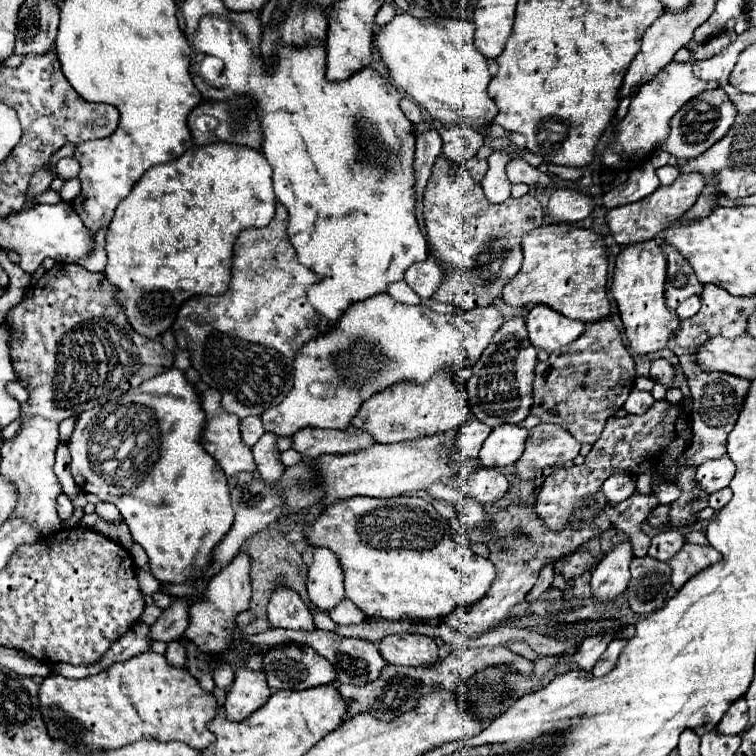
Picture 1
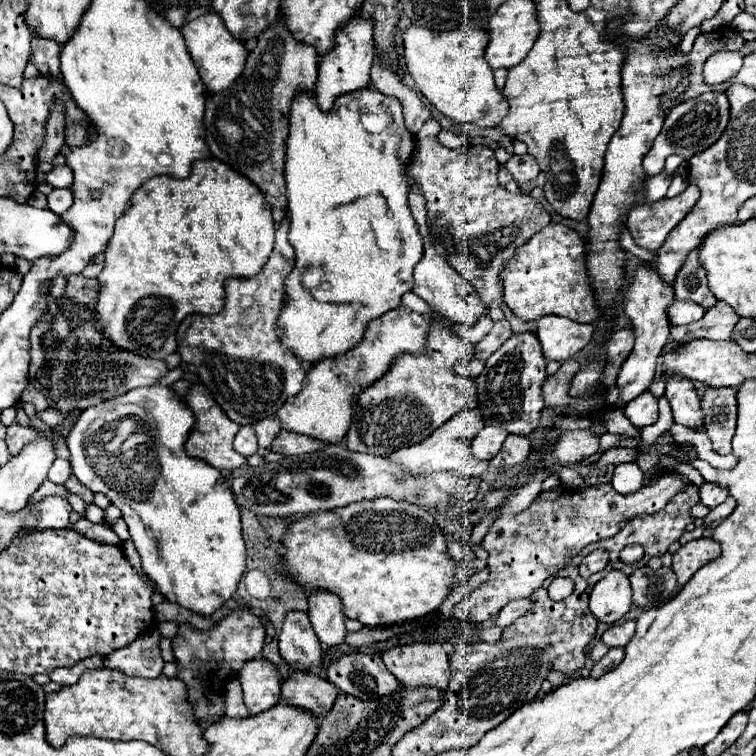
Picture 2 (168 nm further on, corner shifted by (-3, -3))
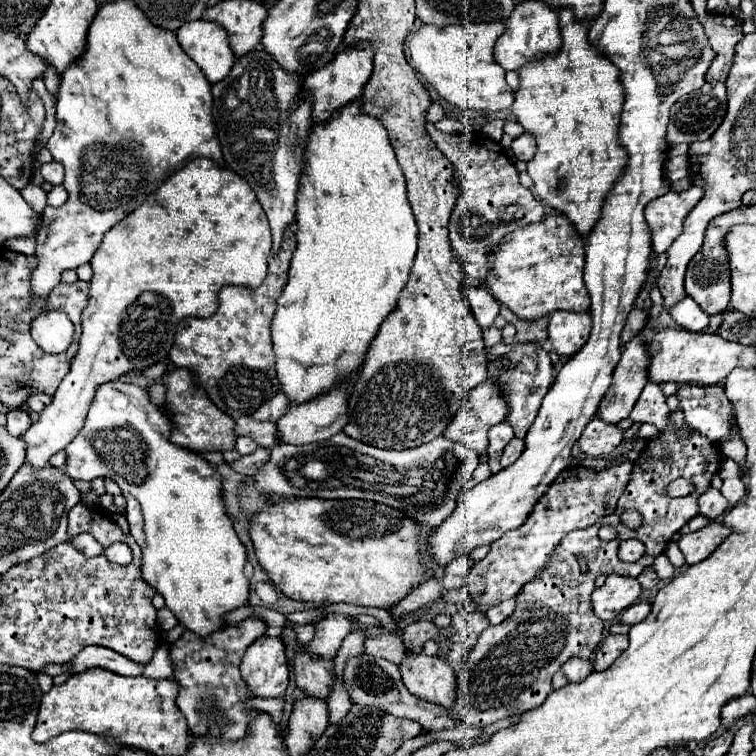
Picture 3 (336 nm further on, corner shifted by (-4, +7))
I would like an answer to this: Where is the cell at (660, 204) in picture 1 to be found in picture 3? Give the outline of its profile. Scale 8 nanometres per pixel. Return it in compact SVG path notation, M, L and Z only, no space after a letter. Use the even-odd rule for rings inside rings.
M691 185L687 191L667 191L645 207L645 221L651 229L655 253L665 253L667 247L679 237L683 219L693 209L693 205L699 203L701 197L703 189Z

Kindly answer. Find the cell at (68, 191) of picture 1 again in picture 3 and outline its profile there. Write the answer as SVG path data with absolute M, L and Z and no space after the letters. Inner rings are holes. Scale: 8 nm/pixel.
M55 185L55 187L47 193L47 203L49 203L51 207L61 207L65 201L67 201L67 193L65 193L65 187L63 187L63 185Z

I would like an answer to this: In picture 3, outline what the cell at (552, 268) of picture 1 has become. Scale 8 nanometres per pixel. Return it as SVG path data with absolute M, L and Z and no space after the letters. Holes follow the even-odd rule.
M565 215L545 217L541 223L517 229L497 245L485 283L491 295L519 319L533 321L557 309L573 313L589 311L591 299L583 285L583 243L585 239L575 233L573 223Z

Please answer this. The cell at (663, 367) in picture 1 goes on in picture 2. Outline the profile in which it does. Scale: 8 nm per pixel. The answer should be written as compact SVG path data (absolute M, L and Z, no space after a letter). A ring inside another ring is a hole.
M668 379L666 397L670 403L676 423L688 429L704 427L704 413L700 407L700 397L688 379Z

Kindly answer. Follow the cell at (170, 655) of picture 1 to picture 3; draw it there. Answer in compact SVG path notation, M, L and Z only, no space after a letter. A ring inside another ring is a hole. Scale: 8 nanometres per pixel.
M161 643L157 647L157 653L153 655L153 661L149 661L149 665L145 667L143 675L153 677L153 679L173 677L173 663L169 659L169 645L167 643Z

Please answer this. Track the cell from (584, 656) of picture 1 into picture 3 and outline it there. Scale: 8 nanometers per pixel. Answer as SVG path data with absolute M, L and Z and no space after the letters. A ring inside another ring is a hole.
M641 601L641 603L635 603L635 605L627 607L627 609L621 613L619 621L625 623L625 625L635 625L635 623L643 621L643 619L649 615L649 611L651 611L651 603L649 603L649 601Z

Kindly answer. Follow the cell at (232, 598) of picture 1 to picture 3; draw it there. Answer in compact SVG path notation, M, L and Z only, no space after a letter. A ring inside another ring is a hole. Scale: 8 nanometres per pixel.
M249 617L237 625L221 627L213 631L209 637L199 637L191 631L185 631L179 641L169 647L175 679L181 685L177 695L177 707L187 717L189 731L193 735L205 735L211 727L219 727L229 739L241 739L245 735L249 719L255 715L253 709L243 705L245 697L251 695L245 681L239 675L239 663L243 659L245 649L265 635L267 623L255 617Z

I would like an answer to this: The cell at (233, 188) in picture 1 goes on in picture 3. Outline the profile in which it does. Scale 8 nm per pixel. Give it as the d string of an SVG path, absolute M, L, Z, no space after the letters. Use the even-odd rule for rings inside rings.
M197 157L193 159L191 163L187 163L183 169L179 169L177 173L173 173L169 179L165 179L165 183L155 191L153 195L153 203L141 203L133 213L129 213L123 221L119 221L113 229L109 229L103 237L103 243L101 247L95 251L93 259L91 259L91 267L93 267L93 279L89 281L91 289L89 289L89 305L83 309L83 333L81 333L81 341L79 341L79 349L77 349L77 355L73 357L73 363L71 363L71 371L69 375L61 381L57 393L53 395L53 401L51 405L47 405L43 411L41 411L41 417L37 423L33 423L25 435L23 435L23 441L25 441L25 447L27 447L27 457L25 457L25 463L31 465L31 469L43 469L49 459L65 449L67 443L73 441L73 437L81 431L83 427L83 421L87 417L87 409L93 401L93 395L97 391L97 387L101 383L107 383L107 381L113 381L117 377L121 377L123 373L131 371L131 369L145 369L145 367L151 367L153 363L159 363L161 359L165 359L169 355L169 349L173 345L173 335L175 335L175 329L179 325L179 321L183 317L209 317L215 313L217 309L217 293L219 289L229 283L229 285L247 285L247 287L257 287L263 283L265 279L265 273L267 273L267 261L271 257L271 229L269 229L269 223L267 223L267 217L265 217L265 211L261 207L261 203L257 201L253 189L247 185L247 181L241 181L241 177L237 177L237 173L233 173L231 169L225 169L225 167L219 167L213 159L205 159L205 157ZM143 293L155 293L163 299L169 301L169 307L133 307L137 303L137 299L143 295Z

